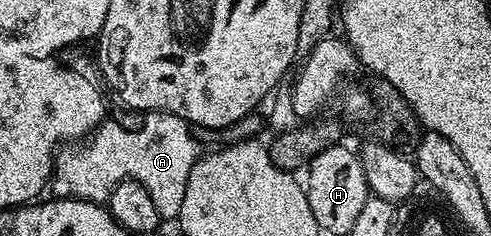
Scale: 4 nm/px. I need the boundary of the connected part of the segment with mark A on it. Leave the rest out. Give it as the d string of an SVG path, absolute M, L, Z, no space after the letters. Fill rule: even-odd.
M148 112L143 118L144 123L137 130L127 130L105 120L79 144L65 145L54 159L51 193L58 198L81 198L88 203L104 204L118 183L132 178L150 192L150 200L154 200L161 219L179 219L182 199L186 196L186 180L190 180L190 168L201 158L202 149L185 118L167 112Z

